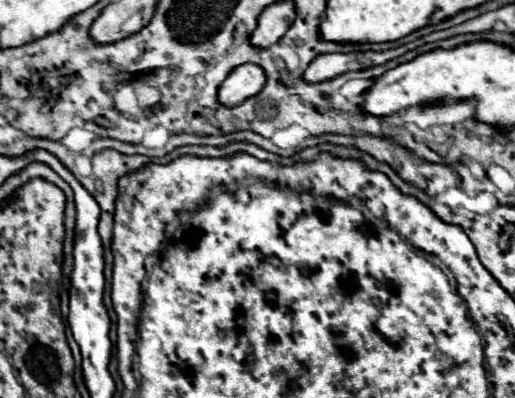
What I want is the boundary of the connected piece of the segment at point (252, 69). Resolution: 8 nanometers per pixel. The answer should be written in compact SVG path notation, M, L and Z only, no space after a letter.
M242 64L230 72L230 76L218 88L218 102L226 108L240 106L246 98L260 92L264 86L264 72L256 64Z

